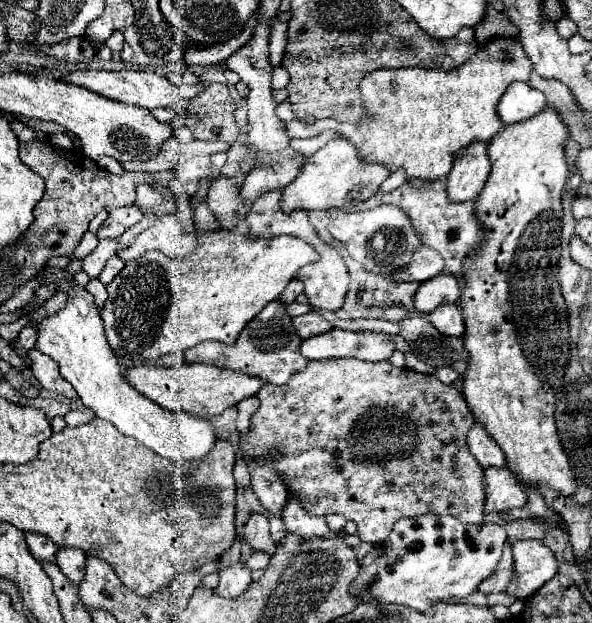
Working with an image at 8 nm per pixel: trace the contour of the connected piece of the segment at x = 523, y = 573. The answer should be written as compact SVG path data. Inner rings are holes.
M519 540L513 544L513 578L505 594L525 600L557 574L557 560L541 540Z

